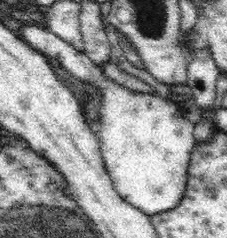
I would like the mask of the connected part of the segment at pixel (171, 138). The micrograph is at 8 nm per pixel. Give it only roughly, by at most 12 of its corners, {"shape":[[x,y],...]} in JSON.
{"shape":[[51,30],[20,35],[97,87],[96,137],[118,194],[177,207],[196,123],[134,92]]}

